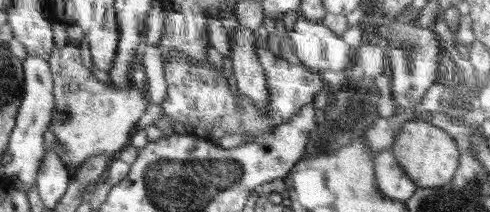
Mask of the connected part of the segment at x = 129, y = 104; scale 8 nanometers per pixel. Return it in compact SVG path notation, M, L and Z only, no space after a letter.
M68 43L62 49L54 48L48 63L53 73L54 94L54 120L51 121L49 130L54 133L60 142L60 147L52 148L56 157L62 161L62 165L70 172L71 176L82 167L84 161L94 159L96 155L104 155L106 161L111 162L118 157L119 153L130 144L131 137L135 131L135 125L148 109L147 95L133 85L127 88L115 89L100 83L92 75L88 67L84 67L80 55L80 47Z

